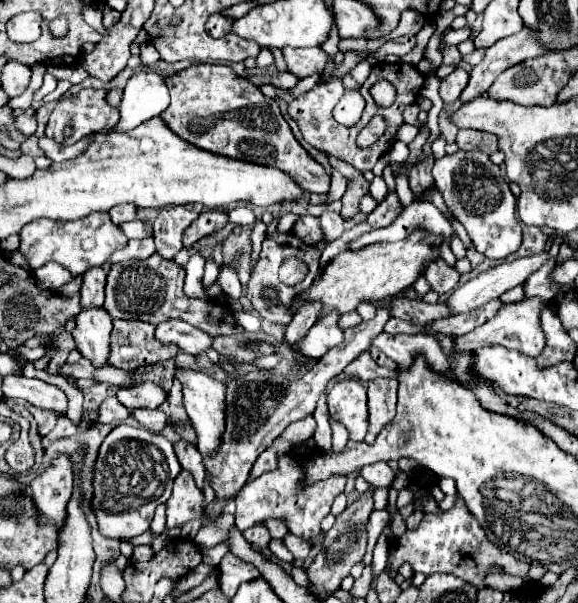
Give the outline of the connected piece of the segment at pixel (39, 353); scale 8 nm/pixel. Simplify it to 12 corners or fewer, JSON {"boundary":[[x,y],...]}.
{"boundary":[[19,347],[23,361],[37,361],[45,355],[43,347],[27,349]]}

